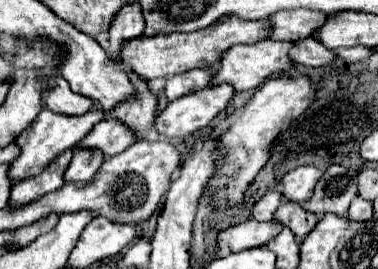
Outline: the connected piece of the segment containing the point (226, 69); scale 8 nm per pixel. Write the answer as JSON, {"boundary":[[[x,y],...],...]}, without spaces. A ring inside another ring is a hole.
{"boundary":[[[261,40],[257,44],[251,44],[251,46],[235,46],[235,48],[229,48],[227,52],[223,52],[221,56],[221,62],[219,62],[219,68],[215,68],[215,80],[211,80],[211,84],[231,84],[235,88],[235,92],[241,92],[241,90],[251,90],[251,88],[257,88],[267,76],[271,74],[281,74],[285,72],[293,62],[289,58],[289,50],[293,48],[291,42],[275,42],[275,40]]]}

